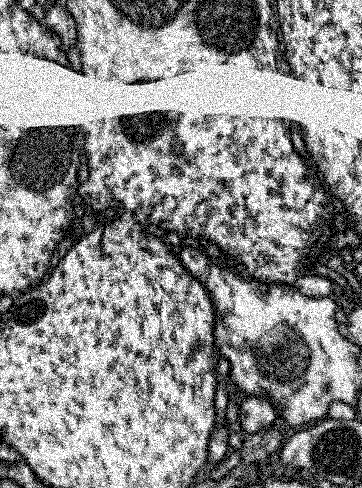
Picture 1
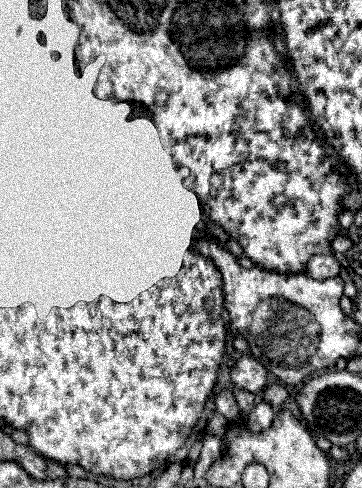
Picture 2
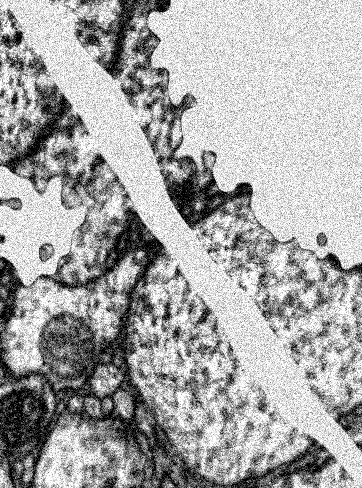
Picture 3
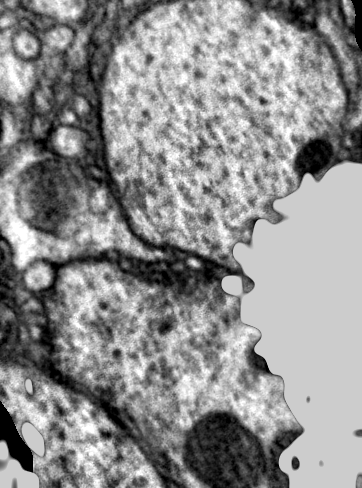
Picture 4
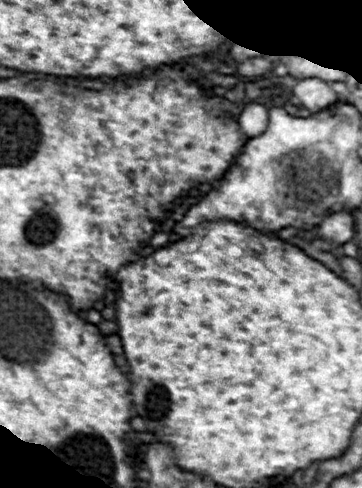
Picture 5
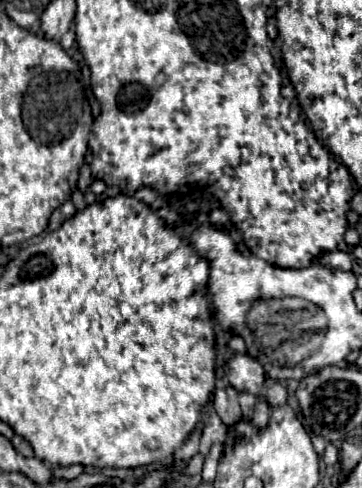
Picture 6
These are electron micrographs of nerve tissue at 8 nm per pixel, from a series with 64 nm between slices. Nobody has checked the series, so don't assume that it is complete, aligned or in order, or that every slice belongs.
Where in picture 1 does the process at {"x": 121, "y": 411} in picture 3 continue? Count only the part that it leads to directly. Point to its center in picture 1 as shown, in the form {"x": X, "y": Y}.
{"x": 219, "y": 447}

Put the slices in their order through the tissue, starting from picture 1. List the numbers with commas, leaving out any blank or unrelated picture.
1, 5, 4, 2, 6, 3

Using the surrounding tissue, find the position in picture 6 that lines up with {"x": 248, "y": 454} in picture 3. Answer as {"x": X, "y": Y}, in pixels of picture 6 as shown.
{"x": 102, "y": 438}

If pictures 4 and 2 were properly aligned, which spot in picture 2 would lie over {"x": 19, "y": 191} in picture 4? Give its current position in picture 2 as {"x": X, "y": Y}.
{"x": 314, "y": 349}

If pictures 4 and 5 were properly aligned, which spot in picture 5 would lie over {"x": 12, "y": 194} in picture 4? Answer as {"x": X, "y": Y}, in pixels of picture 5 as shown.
{"x": 332, "y": 153}

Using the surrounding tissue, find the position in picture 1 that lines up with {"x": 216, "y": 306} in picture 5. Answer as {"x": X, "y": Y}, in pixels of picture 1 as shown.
{"x": 135, "y": 311}

